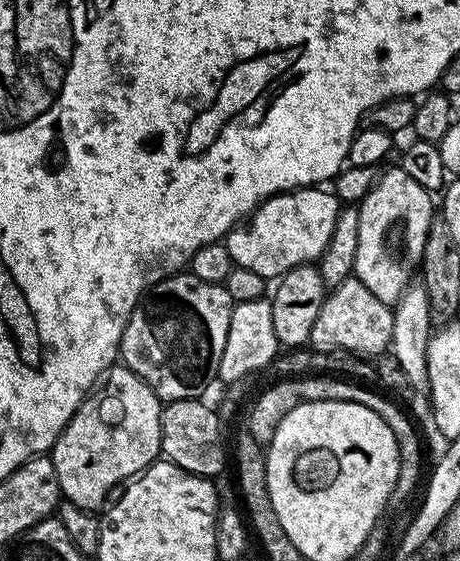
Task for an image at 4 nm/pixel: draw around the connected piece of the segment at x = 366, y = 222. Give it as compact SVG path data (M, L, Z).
M392 167L388 173L378 174L375 186L358 202L361 232L357 236L354 276L358 277L377 299L394 306L404 289L412 284L414 275L423 263L425 239L433 220L432 194L421 183L409 179L405 171Z

